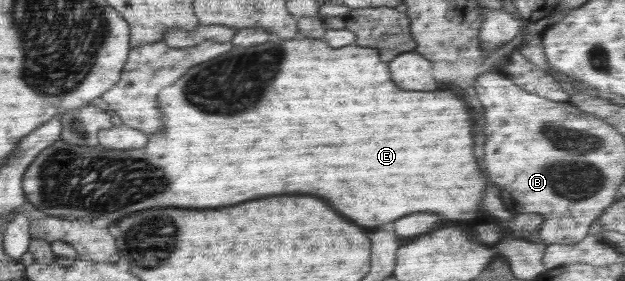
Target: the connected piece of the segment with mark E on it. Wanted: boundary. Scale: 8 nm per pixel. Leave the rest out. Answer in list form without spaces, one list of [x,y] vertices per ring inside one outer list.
[[[276,35],[257,46],[239,48],[233,46],[229,52],[217,58],[193,66],[177,82],[163,87],[158,94],[159,109],[163,111],[163,130],[149,134],[145,148],[141,150],[105,150],[101,146],[71,146],[61,140],[45,148],[33,164],[27,168],[22,178],[23,192],[28,208],[38,208],[47,217],[63,219],[109,218],[109,220],[91,220],[97,226],[111,226],[119,218],[125,218],[133,212],[155,208],[155,206],[183,206],[183,208],[219,208],[233,206],[245,200],[255,200],[273,194],[311,194],[315,198],[325,198],[329,204],[339,210],[343,216],[353,218],[361,226],[381,226],[385,222],[395,222],[397,218],[413,212],[433,212],[445,220],[471,220],[477,216],[483,202],[489,180],[473,156],[473,118],[465,102],[451,90],[439,92],[409,92],[397,88],[391,78],[387,64],[379,60],[379,51],[373,47],[360,47],[355,44],[343,48],[329,48],[322,39],[311,39],[298,35],[293,39],[279,39]]]

